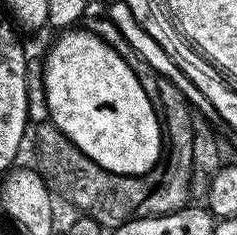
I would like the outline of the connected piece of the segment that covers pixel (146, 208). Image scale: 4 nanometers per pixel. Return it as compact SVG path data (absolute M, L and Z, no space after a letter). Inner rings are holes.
M136 60L132 66L140 86L147 92L153 106L159 110L165 138L165 158L163 161L165 173L159 185L155 185L147 198L139 203L134 216L139 218L165 217L167 214L173 214L177 210L186 208L192 198L190 181L194 167L194 128L191 127L191 119L195 110L183 95L183 91L179 91L179 87L176 87L166 77L159 77L145 61Z

